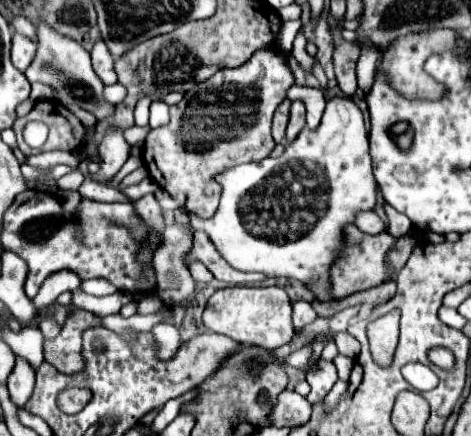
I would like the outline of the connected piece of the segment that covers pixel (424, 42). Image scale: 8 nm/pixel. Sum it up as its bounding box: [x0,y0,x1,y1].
[377,28,455,100]

